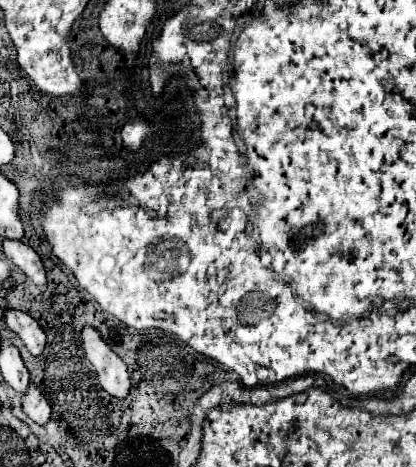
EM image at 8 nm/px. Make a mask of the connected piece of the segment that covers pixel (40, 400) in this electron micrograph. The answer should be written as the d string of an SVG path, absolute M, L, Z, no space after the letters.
M32 382L26 388L26 392L22 394L22 410L32 422L42 424L42 426L50 420L50 412L52 412L52 408L50 408L48 400L44 398L42 390Z

